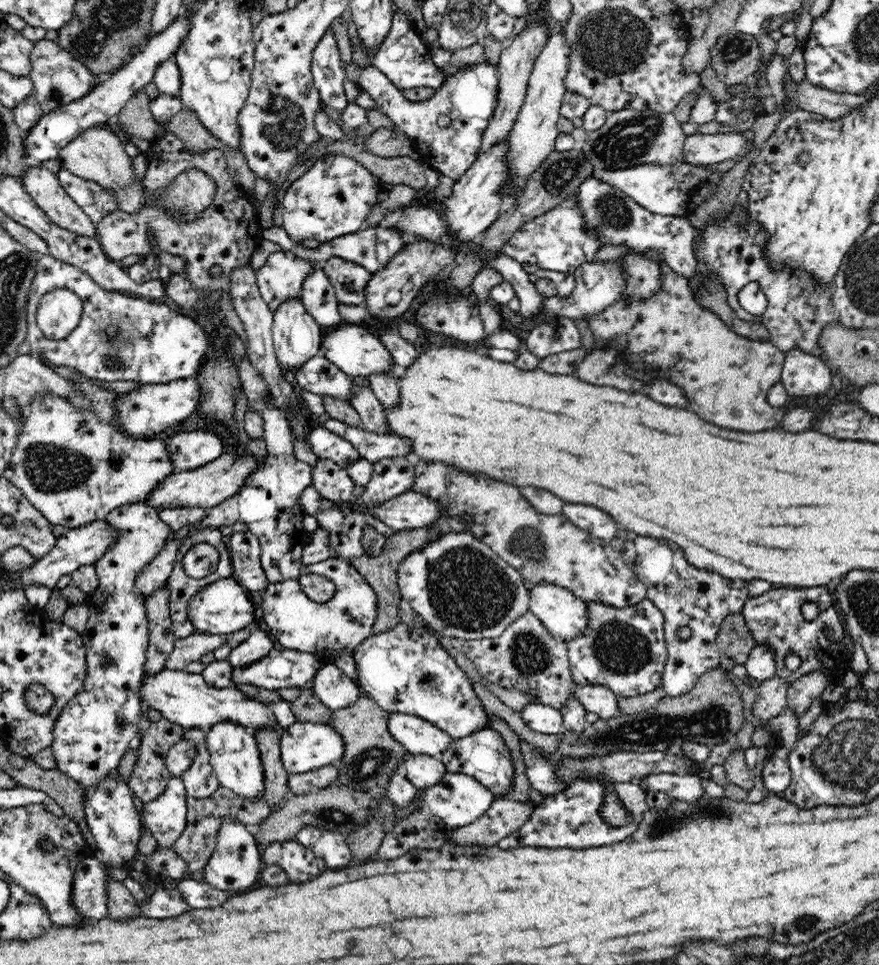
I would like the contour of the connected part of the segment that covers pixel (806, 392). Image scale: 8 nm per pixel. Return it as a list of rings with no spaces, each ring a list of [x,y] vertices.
[[[799,348],[786,352],[781,383],[790,396],[822,397],[831,390],[831,379],[830,368],[819,357]]]

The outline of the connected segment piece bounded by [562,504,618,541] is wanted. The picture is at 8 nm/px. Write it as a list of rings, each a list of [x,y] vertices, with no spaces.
[[[566,504],[562,512],[578,528],[592,533],[596,538],[610,541],[616,536],[616,522],[602,510],[586,504]]]

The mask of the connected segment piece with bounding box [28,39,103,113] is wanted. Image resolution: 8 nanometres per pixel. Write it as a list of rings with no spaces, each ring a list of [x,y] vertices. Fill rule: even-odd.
[[[42,39],[36,41],[30,54],[31,70],[29,79],[33,82],[33,96],[40,103],[40,108],[49,113],[88,95],[100,82],[102,76],[96,75],[79,61],[71,52],[64,50],[56,42]]]

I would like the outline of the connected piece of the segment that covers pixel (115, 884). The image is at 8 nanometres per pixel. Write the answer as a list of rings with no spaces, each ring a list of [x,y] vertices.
[[[107,880],[107,905],[109,917],[113,920],[130,920],[142,915],[134,895],[122,881]]]

